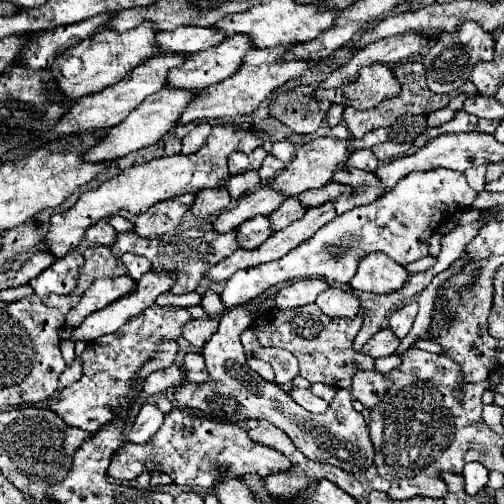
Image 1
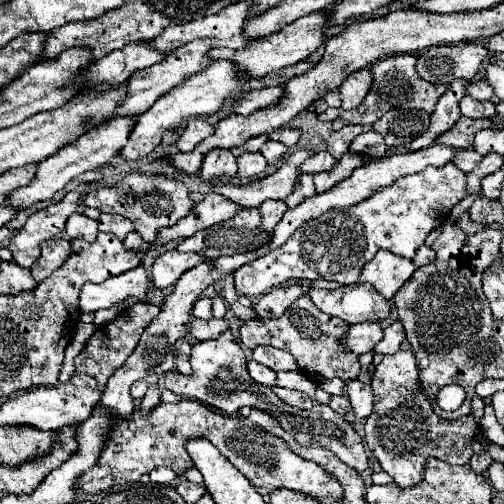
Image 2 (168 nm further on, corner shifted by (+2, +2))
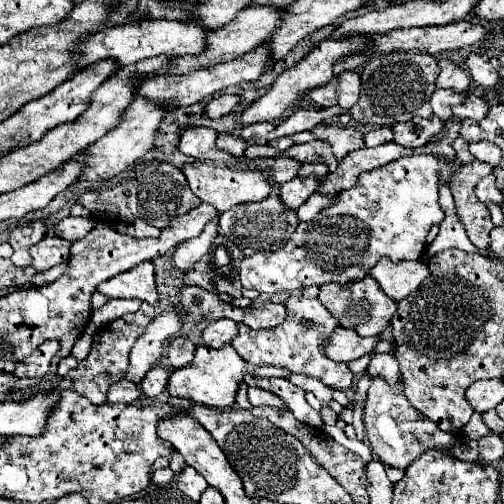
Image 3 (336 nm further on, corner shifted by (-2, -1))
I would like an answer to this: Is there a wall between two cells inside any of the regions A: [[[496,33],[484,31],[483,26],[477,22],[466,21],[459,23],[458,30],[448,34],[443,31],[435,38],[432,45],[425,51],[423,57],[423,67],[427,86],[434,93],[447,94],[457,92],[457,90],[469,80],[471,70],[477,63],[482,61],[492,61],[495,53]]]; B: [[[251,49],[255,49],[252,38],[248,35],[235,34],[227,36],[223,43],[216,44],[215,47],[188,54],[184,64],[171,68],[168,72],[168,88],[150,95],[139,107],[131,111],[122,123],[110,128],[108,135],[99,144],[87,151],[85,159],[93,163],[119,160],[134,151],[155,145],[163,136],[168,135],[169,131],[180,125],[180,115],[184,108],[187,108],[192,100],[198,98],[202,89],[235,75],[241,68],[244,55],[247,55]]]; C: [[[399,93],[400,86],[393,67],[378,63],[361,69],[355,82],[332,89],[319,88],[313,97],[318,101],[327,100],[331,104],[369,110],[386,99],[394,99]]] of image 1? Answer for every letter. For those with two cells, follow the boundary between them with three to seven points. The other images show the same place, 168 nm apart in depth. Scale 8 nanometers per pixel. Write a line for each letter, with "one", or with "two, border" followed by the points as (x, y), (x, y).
A: one
B: two, border (168, 86), (178, 86), (181, 89), (200, 91)
C: one

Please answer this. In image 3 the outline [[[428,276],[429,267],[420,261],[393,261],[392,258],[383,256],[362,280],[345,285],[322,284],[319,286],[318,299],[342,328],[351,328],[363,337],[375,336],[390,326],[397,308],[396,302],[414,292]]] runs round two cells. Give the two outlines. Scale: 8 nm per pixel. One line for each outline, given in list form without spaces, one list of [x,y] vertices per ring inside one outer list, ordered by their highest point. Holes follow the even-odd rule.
[[[383,256],[368,272],[379,284],[381,291],[395,302],[414,292],[430,276],[429,267],[420,261],[393,261]]]
[[[369,273],[352,284],[322,284],[318,295],[321,304],[333,314],[342,328],[351,328],[363,337],[381,334],[390,326],[397,308],[397,303],[381,291],[377,281]]]

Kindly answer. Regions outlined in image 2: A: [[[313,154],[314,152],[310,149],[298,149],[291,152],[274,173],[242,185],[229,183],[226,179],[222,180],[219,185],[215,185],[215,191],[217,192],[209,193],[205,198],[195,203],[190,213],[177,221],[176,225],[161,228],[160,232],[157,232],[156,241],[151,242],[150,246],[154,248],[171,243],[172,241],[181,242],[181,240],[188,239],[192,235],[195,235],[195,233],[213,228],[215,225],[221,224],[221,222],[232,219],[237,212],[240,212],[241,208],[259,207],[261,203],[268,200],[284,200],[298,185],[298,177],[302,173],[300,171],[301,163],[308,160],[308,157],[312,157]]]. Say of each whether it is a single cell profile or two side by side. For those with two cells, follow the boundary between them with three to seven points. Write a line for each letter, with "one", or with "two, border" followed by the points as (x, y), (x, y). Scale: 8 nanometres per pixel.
A: two, border (215, 192), (222, 194), (242, 207)

